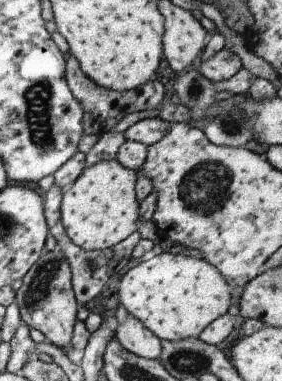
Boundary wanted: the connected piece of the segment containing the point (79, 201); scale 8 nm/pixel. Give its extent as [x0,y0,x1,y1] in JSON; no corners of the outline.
[60,158,160,251]

